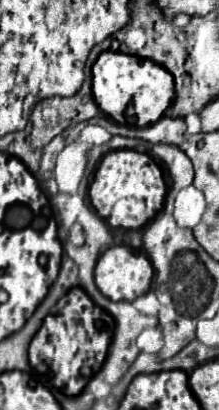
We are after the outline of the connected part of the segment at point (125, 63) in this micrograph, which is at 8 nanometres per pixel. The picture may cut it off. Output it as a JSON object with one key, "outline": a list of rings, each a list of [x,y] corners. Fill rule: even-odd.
{"outline":[[[105,51],[93,65],[93,97],[99,109],[105,111],[115,123],[145,127],[161,119],[163,113],[169,109],[175,97],[173,75],[151,59]]]}

